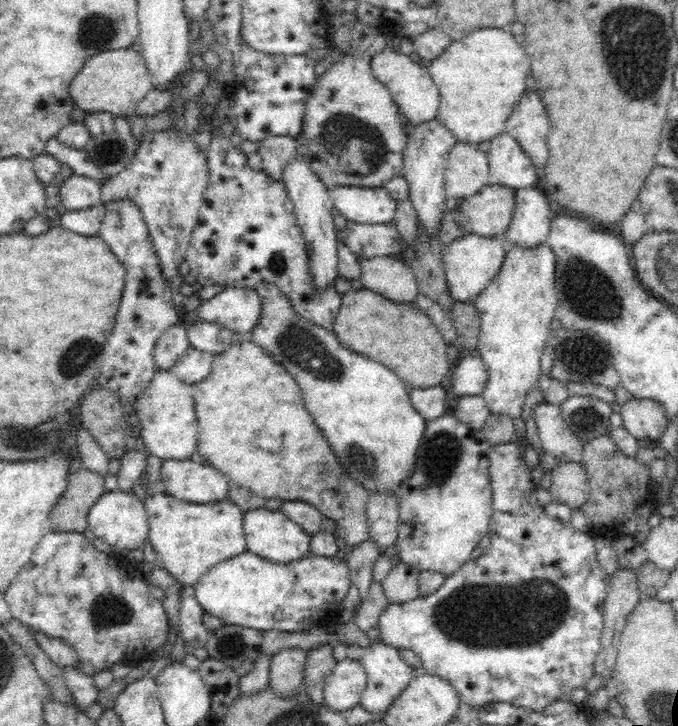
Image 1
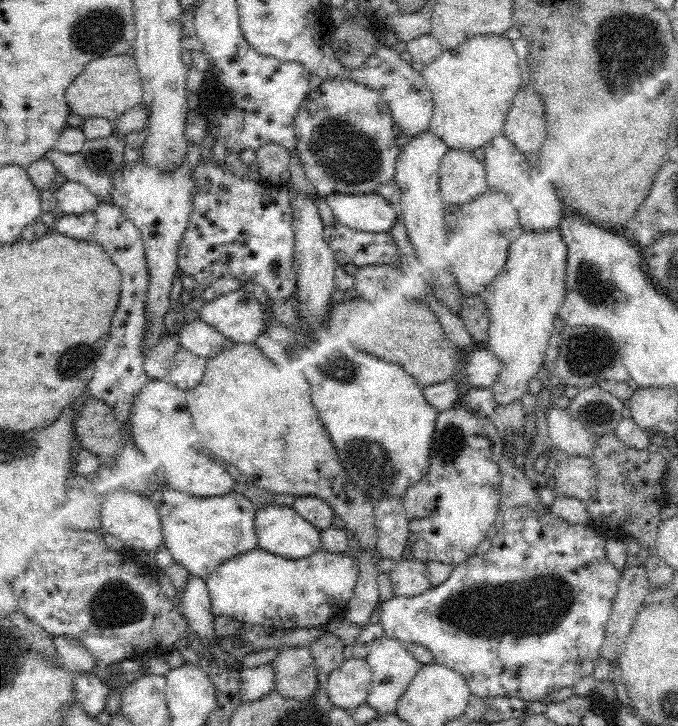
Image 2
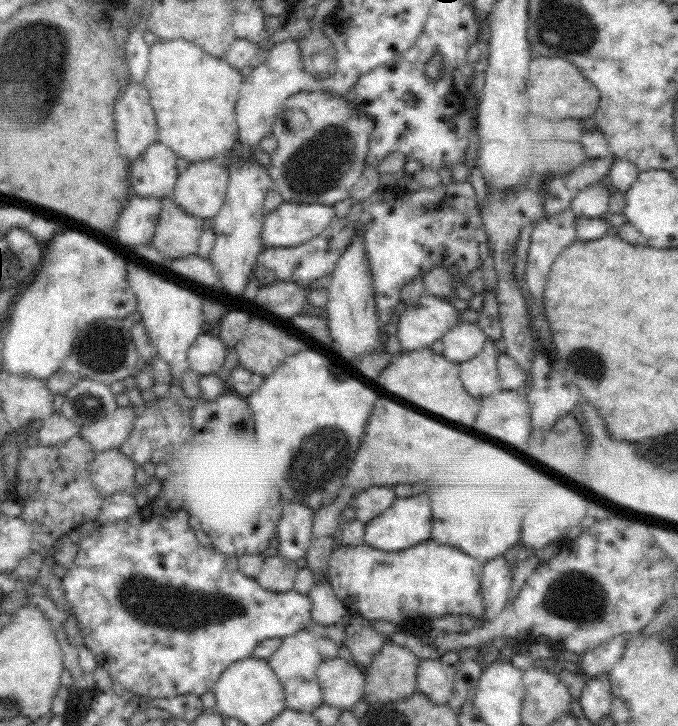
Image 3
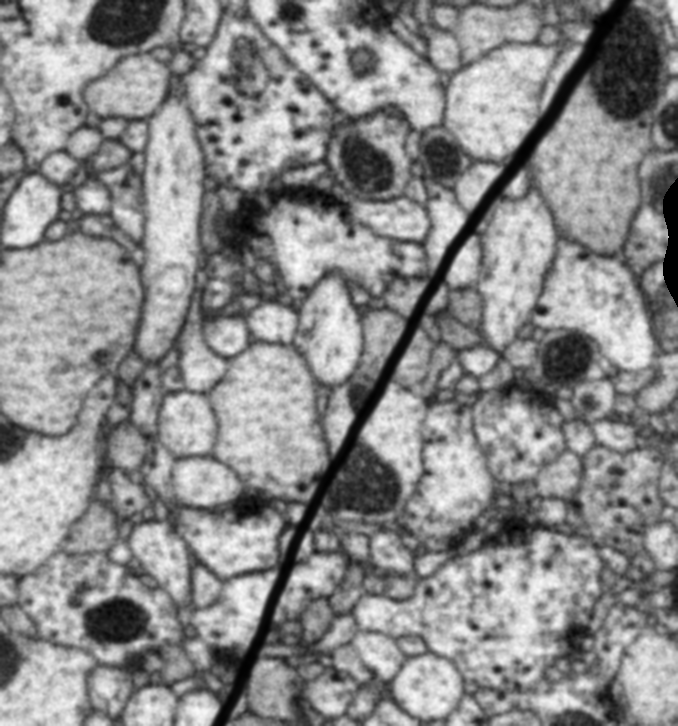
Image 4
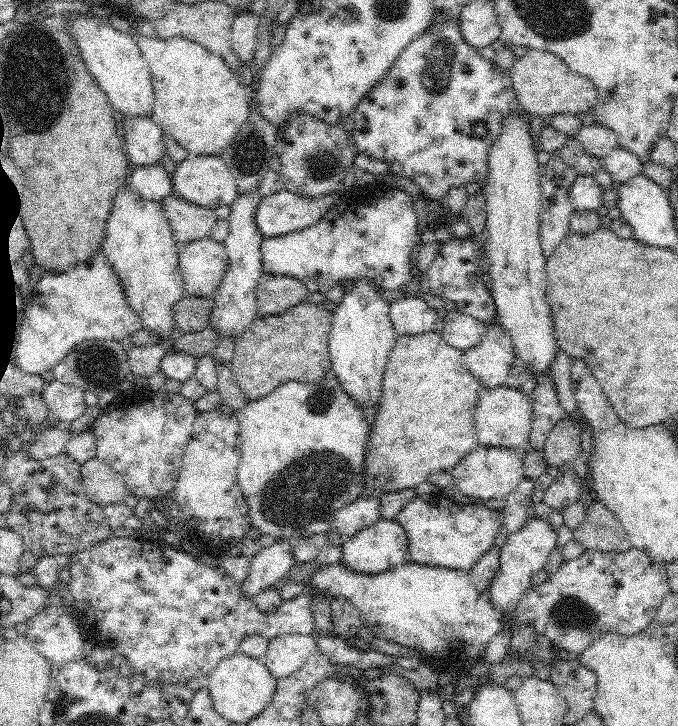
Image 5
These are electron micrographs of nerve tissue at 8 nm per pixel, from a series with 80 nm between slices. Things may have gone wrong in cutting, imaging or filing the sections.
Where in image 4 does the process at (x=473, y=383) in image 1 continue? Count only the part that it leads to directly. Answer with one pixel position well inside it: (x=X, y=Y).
(x=478, y=360)

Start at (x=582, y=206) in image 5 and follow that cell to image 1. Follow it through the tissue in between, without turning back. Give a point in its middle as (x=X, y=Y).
(x=79, y=193)

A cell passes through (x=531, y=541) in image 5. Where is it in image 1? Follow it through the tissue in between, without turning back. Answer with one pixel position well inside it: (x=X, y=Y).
(x=119, y=517)

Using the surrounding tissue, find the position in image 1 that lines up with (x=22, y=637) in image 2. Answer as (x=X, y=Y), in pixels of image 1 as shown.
(x=15, y=642)

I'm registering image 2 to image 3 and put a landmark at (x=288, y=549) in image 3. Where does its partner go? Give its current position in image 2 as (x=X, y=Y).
(x=401, y=555)

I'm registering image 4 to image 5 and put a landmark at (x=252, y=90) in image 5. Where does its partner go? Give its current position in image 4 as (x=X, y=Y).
(x=438, y=97)

